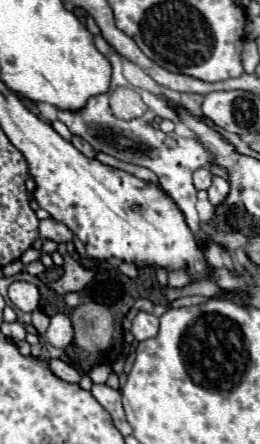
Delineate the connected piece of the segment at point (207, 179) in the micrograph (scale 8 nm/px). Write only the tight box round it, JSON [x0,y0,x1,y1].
[193,168,213,190]

